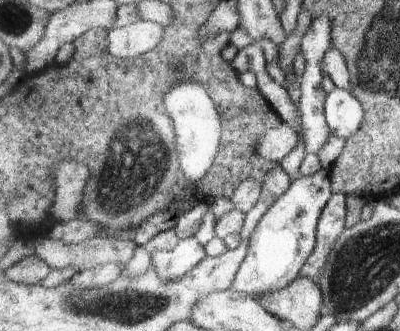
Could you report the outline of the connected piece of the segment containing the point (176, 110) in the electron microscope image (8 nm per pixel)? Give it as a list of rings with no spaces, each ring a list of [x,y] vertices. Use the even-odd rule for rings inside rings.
[[[196,80],[178,81],[173,87],[174,89],[166,95],[164,103],[176,125],[178,155],[180,155],[178,159],[186,173],[187,181],[198,184],[205,179],[220,149],[223,132],[221,115],[203,83]]]

